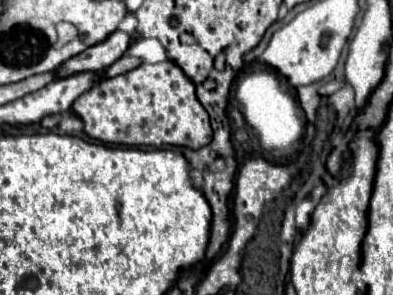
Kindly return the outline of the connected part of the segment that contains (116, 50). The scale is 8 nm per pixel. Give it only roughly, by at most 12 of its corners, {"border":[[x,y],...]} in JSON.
{"border":[[116,31],[102,45],[62,63],[58,77],[106,69],[130,47]]}

